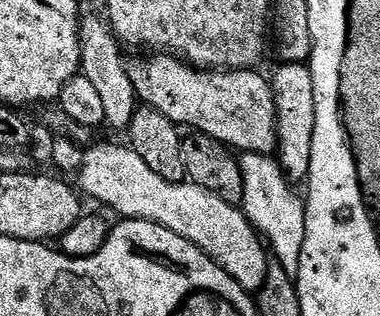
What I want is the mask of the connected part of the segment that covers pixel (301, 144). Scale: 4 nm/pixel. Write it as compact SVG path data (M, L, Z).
M286 63L272 75L274 112L278 115L278 145L276 160L291 184L305 180L310 174L312 161L312 133L316 129L316 105L312 77L306 63Z

